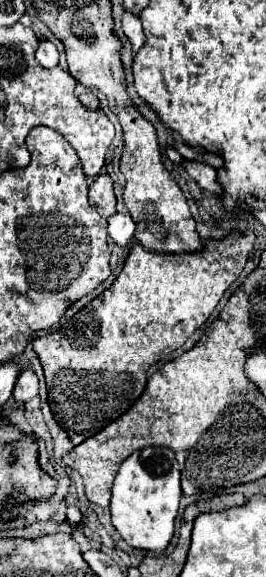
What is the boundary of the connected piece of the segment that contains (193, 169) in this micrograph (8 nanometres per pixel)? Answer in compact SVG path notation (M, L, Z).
M184 159L182 161L182 167L188 171L188 175L204 189L208 189L210 193L214 195L220 195L222 193L222 187L218 185L216 181L216 169L210 167L210 165L204 165L204 163L198 163L198 161L188 161Z

